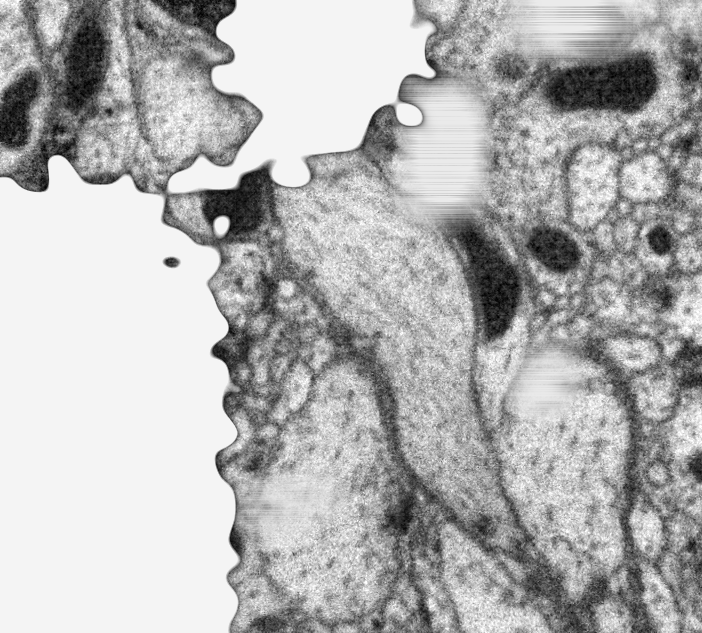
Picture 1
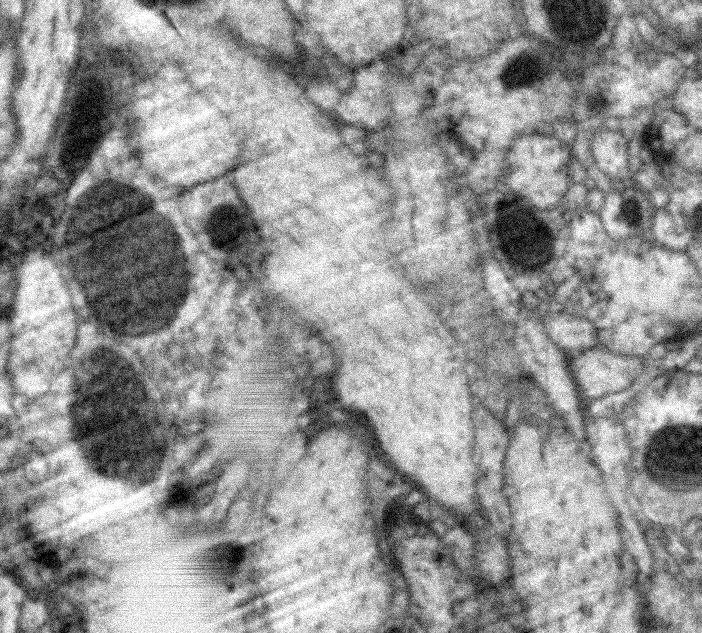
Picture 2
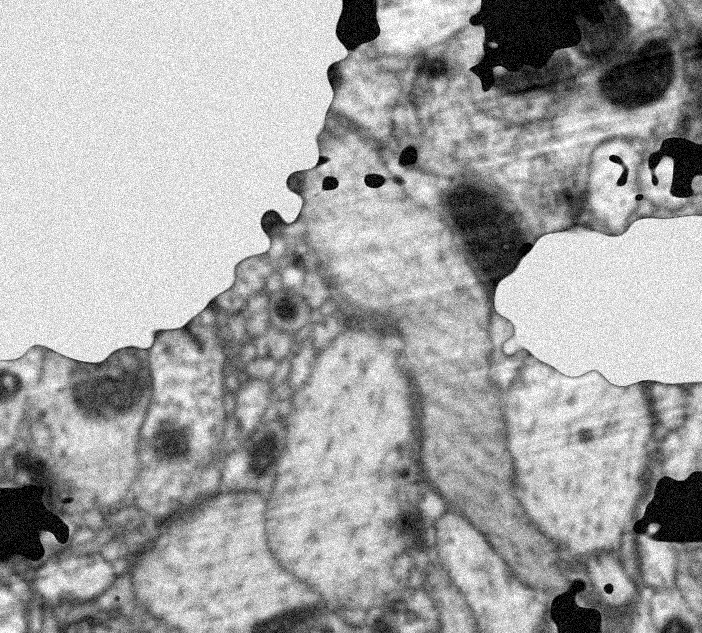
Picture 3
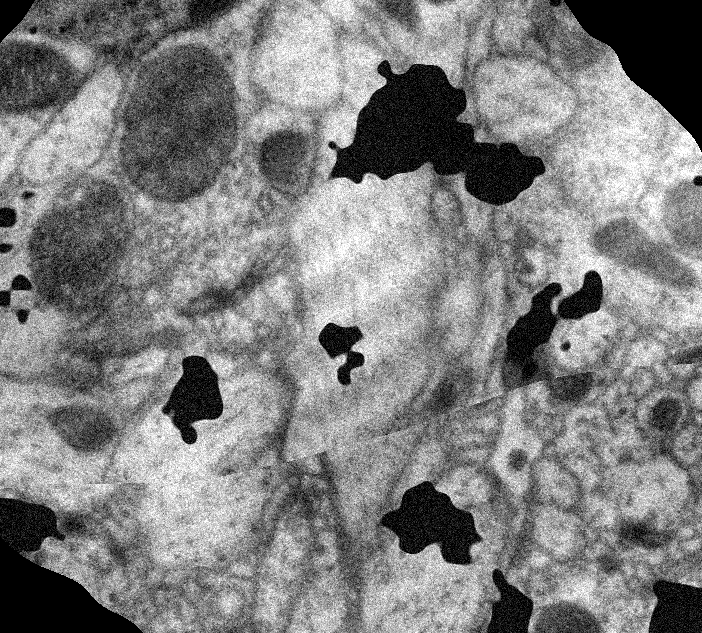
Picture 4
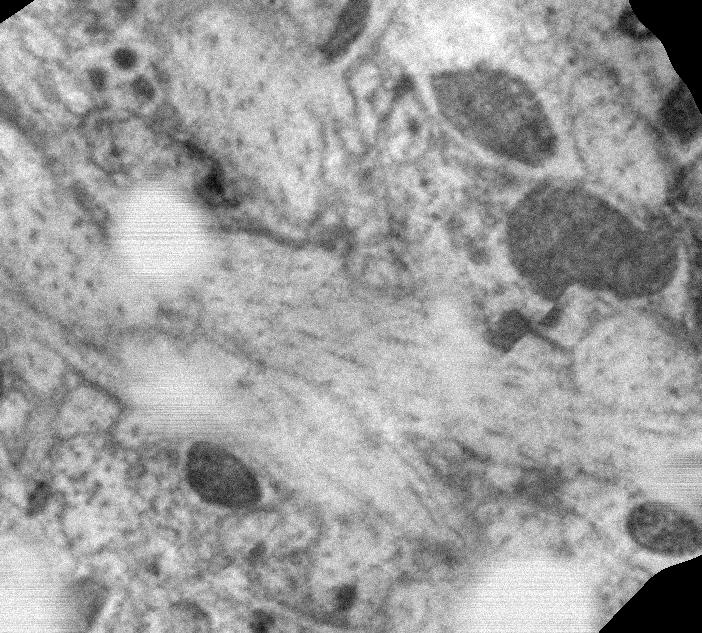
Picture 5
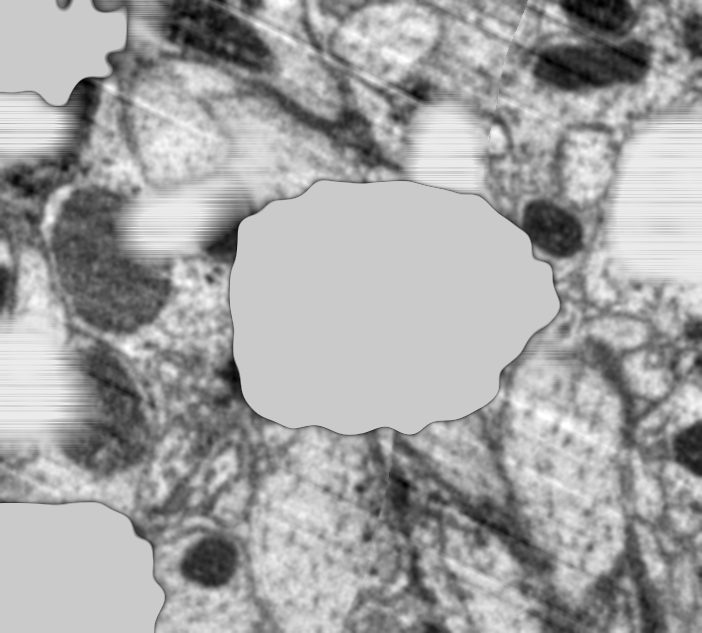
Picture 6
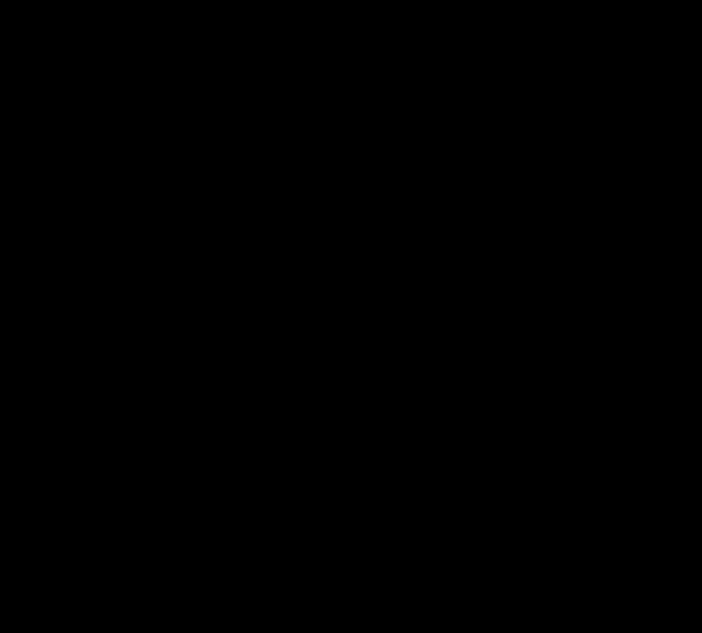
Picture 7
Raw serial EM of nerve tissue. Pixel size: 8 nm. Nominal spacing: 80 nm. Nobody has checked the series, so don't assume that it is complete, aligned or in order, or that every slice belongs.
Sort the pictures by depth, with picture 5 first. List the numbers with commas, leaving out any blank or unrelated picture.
5, 2, 4, 6, 1, 3

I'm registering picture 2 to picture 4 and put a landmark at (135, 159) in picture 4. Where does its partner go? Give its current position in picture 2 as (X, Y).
(112, 310)

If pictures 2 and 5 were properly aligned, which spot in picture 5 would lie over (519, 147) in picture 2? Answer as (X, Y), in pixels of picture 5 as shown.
(299, 537)

